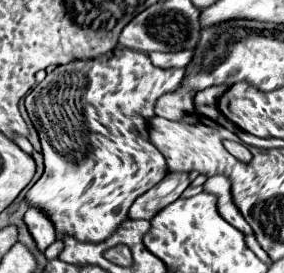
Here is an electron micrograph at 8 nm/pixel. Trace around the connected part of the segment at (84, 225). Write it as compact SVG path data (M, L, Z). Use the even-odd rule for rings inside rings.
M115 47L111 53L101 57L75 59L73 63L55 67L27 93L25 107L39 131L45 157L45 173L29 189L27 201L45 209L49 217L53 217L57 239L63 235L71 235L77 241L87 243L107 239L117 225L127 219L129 205L167 175L163 155L149 141L149 121L153 119L157 99L165 93L177 91L183 85L183 79L185 69L161 69L155 67L149 55L141 51Z

